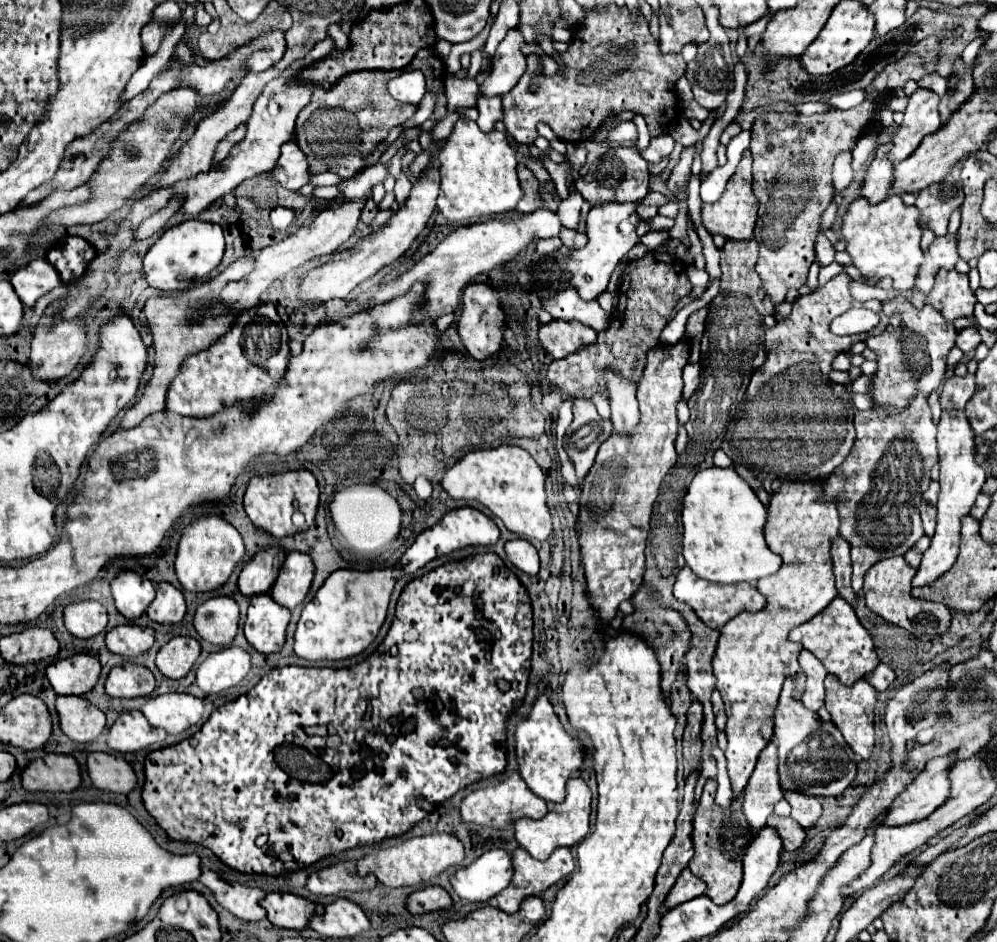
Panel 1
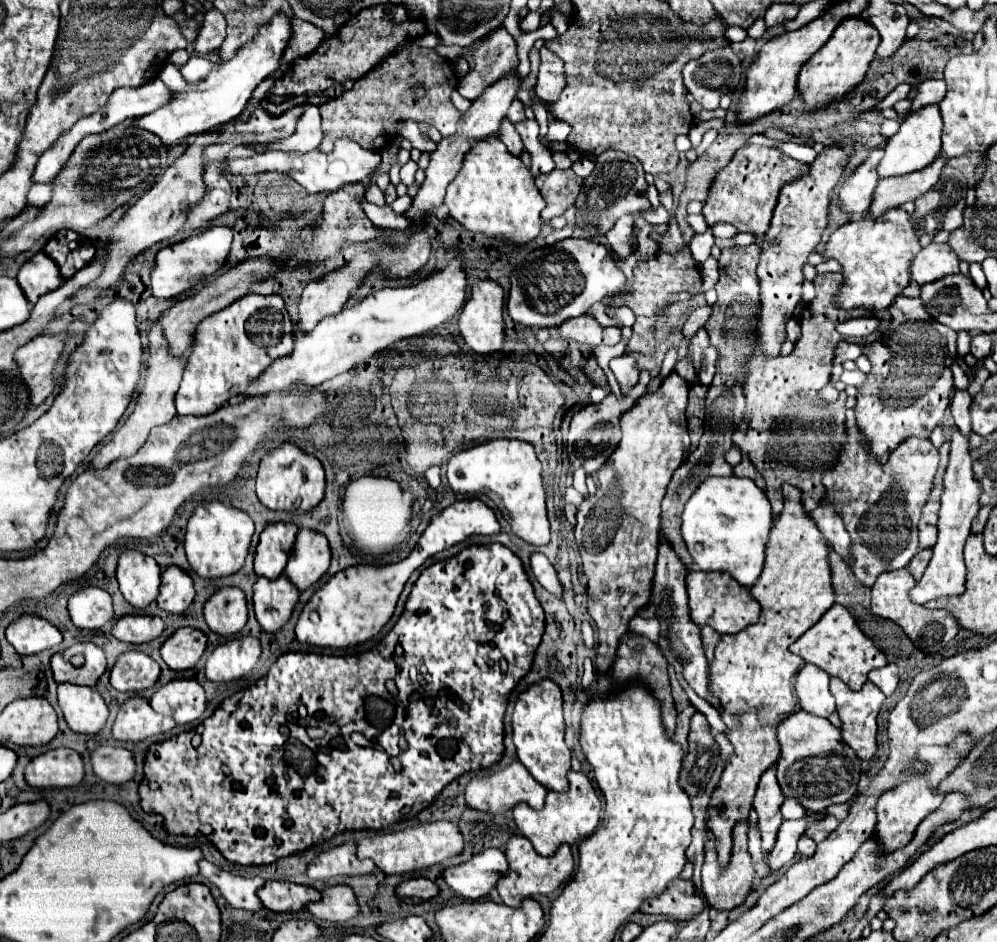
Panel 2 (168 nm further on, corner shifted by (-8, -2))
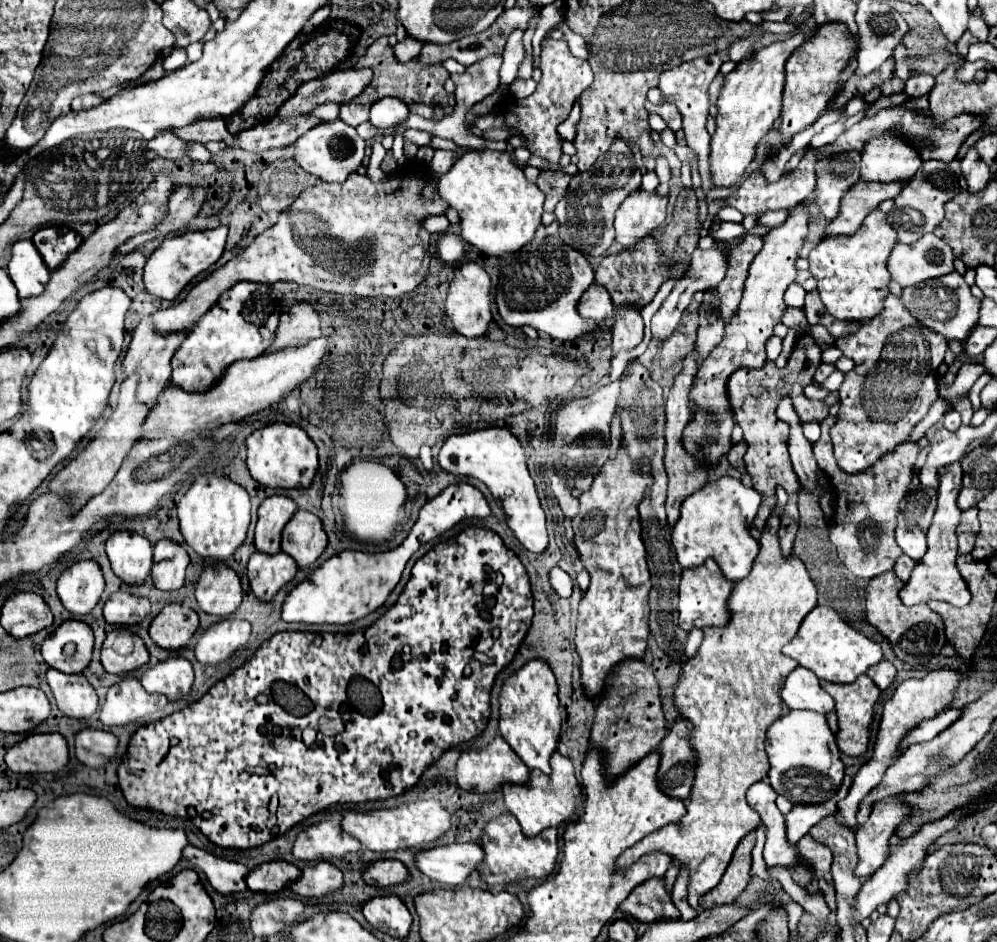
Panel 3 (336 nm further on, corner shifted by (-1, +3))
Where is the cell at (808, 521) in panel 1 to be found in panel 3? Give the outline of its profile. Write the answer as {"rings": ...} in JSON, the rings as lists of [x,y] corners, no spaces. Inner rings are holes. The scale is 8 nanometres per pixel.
{"rings":[[[778,488],[778,506],[768,518],[762,538],[760,538],[760,554],[754,560],[754,568],[750,576],[734,584],[734,590],[728,598],[728,608],[730,608],[730,620],[726,626],[720,628],[704,628],[704,640],[700,648],[696,650],[694,658],[690,658],[682,666],[682,676],[674,686],[674,706],[680,712],[680,718],[688,720],[694,730],[690,732],[690,744],[692,750],[696,752],[696,776],[692,782],[690,798],[686,804],[686,814],[658,832],[652,832],[616,860],[616,870],[624,870],[634,864],[634,858],[640,858],[648,852],[664,852],[672,856],[672,860],[678,864],[678,868],[688,868],[688,902],[698,904],[698,899],[722,880],[726,866],[738,846],[738,842],[752,830],[760,826],[760,816],[756,810],[752,810],[746,802],[746,790],[756,784],[758,780],[764,780],[770,770],[768,756],[764,752],[764,740],[766,740],[766,730],[768,726],[784,716],[784,700],[780,698],[780,688],[786,680],[786,676],[798,666],[796,660],[786,658],[782,654],[782,646],[788,644],[802,620],[806,618],[808,612],[814,610],[816,606],[816,586],[810,580],[802,560],[798,558],[782,558],[780,546],[778,546],[778,526],[780,526],[780,510],[786,504],[788,494]]]}

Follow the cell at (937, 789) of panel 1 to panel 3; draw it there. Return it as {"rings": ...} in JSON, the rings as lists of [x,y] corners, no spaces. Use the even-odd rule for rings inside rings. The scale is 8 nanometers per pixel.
{"rings":[[[898,796],[874,802],[870,818],[856,830],[858,864],[854,874],[858,878],[868,878],[880,868],[890,848],[890,836],[896,832],[900,822],[908,820],[910,814],[912,812],[904,808],[904,802],[898,800]]]}

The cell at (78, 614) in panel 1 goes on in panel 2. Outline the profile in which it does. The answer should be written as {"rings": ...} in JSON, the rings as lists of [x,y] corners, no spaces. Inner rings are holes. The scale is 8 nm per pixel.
{"rings":[[[99,587],[81,589],[69,597],[69,615],[81,629],[101,629],[105,623],[115,619],[111,595]]]}

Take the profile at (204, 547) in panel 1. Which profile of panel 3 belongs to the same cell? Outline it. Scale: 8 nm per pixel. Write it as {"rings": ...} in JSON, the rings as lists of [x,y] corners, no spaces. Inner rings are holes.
{"rings":[[[214,474],[198,476],[178,502],[178,520],[190,548],[194,548],[204,558],[226,560],[240,548],[246,538],[250,524],[250,496],[230,478],[218,478]]]}

